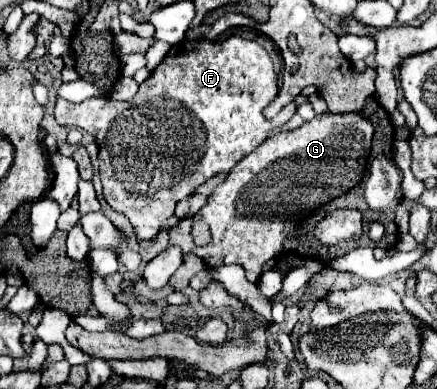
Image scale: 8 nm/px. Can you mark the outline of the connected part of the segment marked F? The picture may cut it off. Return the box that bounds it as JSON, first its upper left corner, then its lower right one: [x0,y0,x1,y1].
[55,37,295,239]

